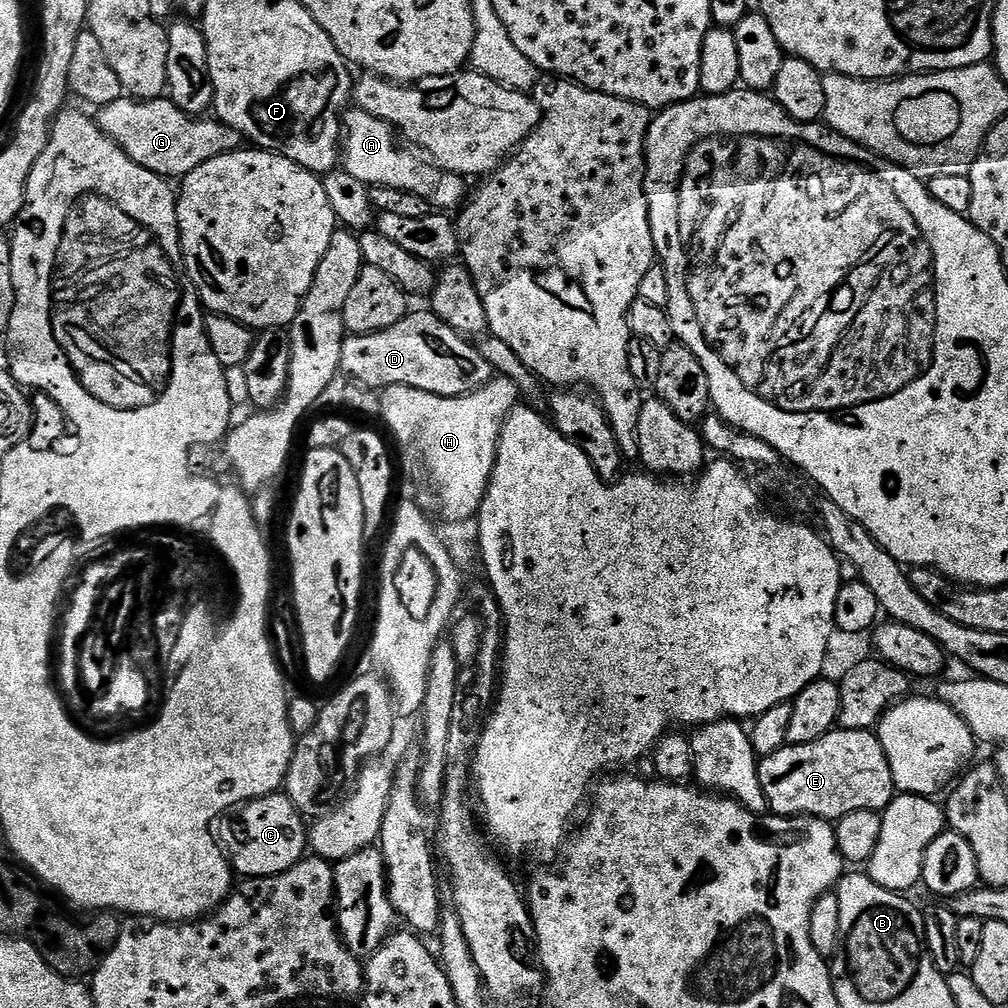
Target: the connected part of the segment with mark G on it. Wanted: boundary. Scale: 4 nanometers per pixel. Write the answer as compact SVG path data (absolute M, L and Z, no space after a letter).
M125 98L118 102L110 102L110 106L99 109L98 123L100 129L110 137L138 166L146 166L154 174L165 178L183 178L189 176L198 166L210 162L210 158L218 158L227 152L237 151L241 147L242 137L230 126L220 123L215 118L201 118L199 116L188 116L180 109L176 103L167 98L158 100L137 100L135 98Z

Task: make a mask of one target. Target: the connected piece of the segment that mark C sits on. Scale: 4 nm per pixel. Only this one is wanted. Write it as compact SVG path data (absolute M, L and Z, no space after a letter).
M287 794L249 800L243 806L229 811L219 821L218 840L233 869L244 878L282 874L293 868L299 860L305 859L310 848L310 832L305 817L301 816L294 802L290 802Z

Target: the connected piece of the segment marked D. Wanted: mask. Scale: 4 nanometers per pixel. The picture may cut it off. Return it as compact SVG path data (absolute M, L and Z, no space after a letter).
M427 309L411 311L386 330L345 337L340 369L366 388L383 390L390 385L406 385L438 397L465 396L494 378L492 367L475 345Z

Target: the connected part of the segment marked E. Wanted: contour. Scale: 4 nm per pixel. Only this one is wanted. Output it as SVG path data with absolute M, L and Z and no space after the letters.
M840 728L826 733L818 742L788 744L772 756L759 761L762 790L768 799L769 809L778 816L816 816L819 820L835 822L846 814L858 810L883 813L897 791L892 781L890 763L883 752L877 733L859 728Z

